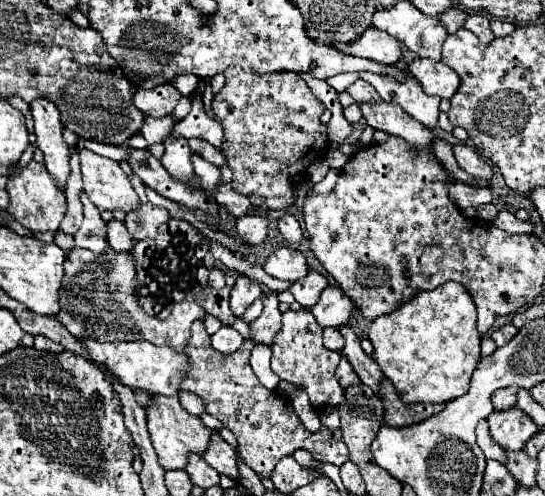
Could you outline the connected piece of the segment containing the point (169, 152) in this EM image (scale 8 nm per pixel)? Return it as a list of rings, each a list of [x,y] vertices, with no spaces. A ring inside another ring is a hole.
[[[170,135],[164,139],[164,147],[166,147],[166,153],[164,157],[160,159],[160,163],[164,165],[164,169],[184,181],[188,187],[196,187],[194,185],[194,169],[192,169],[192,151],[188,147],[188,141],[186,139],[172,139]]]

